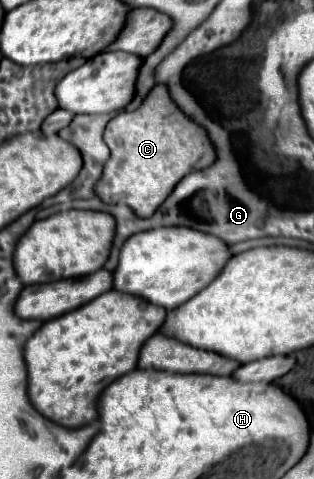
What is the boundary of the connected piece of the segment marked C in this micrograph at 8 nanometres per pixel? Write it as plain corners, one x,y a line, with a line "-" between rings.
161,84
153,86
137,110
119,112
111,118
103,140
111,156
103,164
103,174
93,190
101,202
125,204
139,218
149,218
185,174
203,170
215,162
215,152
205,130
171,102
167,88

